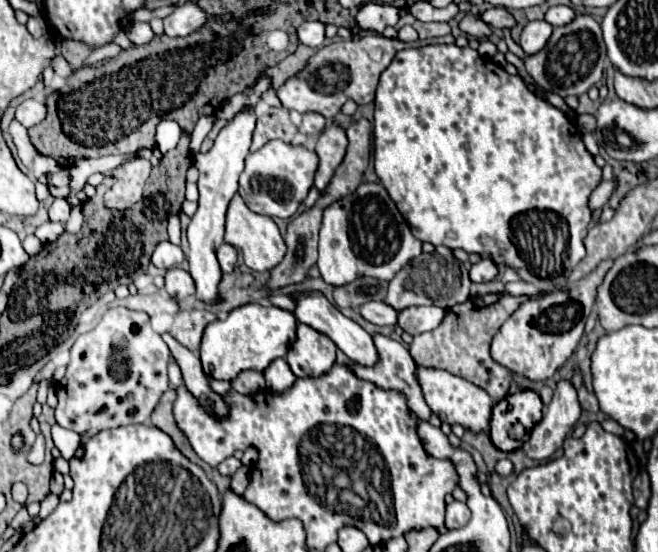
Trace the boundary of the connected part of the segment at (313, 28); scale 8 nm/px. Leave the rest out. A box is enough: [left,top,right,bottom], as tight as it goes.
[298,21,326,47]

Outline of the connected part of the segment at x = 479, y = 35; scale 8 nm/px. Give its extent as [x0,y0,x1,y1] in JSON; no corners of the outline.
[460,15,492,39]

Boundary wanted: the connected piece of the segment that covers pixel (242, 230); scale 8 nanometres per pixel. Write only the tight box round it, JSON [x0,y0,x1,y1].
[226,193,286,271]

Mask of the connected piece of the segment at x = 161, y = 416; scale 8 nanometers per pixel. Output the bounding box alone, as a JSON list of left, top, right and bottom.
[152,389,212,475]

